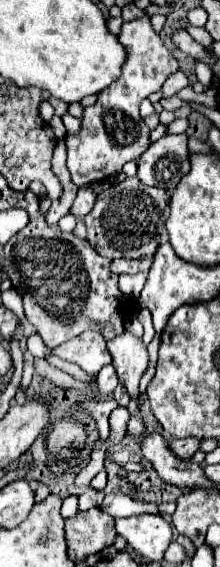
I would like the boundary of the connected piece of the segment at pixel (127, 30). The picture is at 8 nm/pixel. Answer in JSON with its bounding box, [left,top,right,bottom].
[64,16,178,186]

